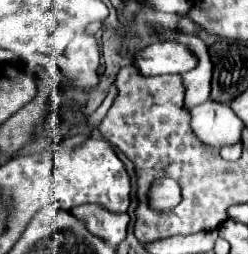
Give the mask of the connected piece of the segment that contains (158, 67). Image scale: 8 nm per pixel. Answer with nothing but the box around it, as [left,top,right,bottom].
[133,42,197,76]

